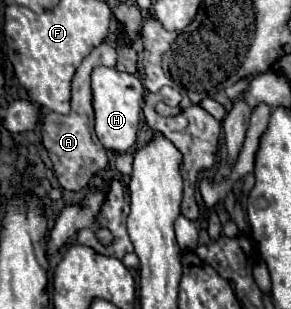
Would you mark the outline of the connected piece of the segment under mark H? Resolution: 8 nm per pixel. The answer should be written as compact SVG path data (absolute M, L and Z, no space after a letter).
M97 67L91 73L91 91L93 91L93 109L95 109L95 133L109 151L125 153L135 145L137 125L141 113L143 85L135 75L121 73L109 67Z

